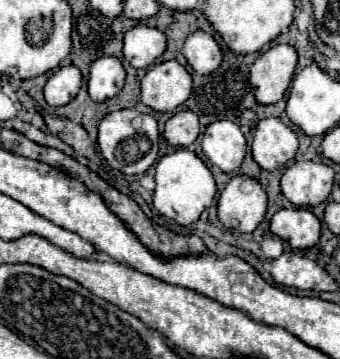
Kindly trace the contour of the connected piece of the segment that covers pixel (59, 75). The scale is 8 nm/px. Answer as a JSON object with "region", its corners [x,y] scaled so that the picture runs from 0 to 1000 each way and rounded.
{"region":[[[182,184],[171,189],[129,234],[129,273],[135,290],[153,301],[188,295],[224,273],[241,234],[241,206],[224,184]]]}

